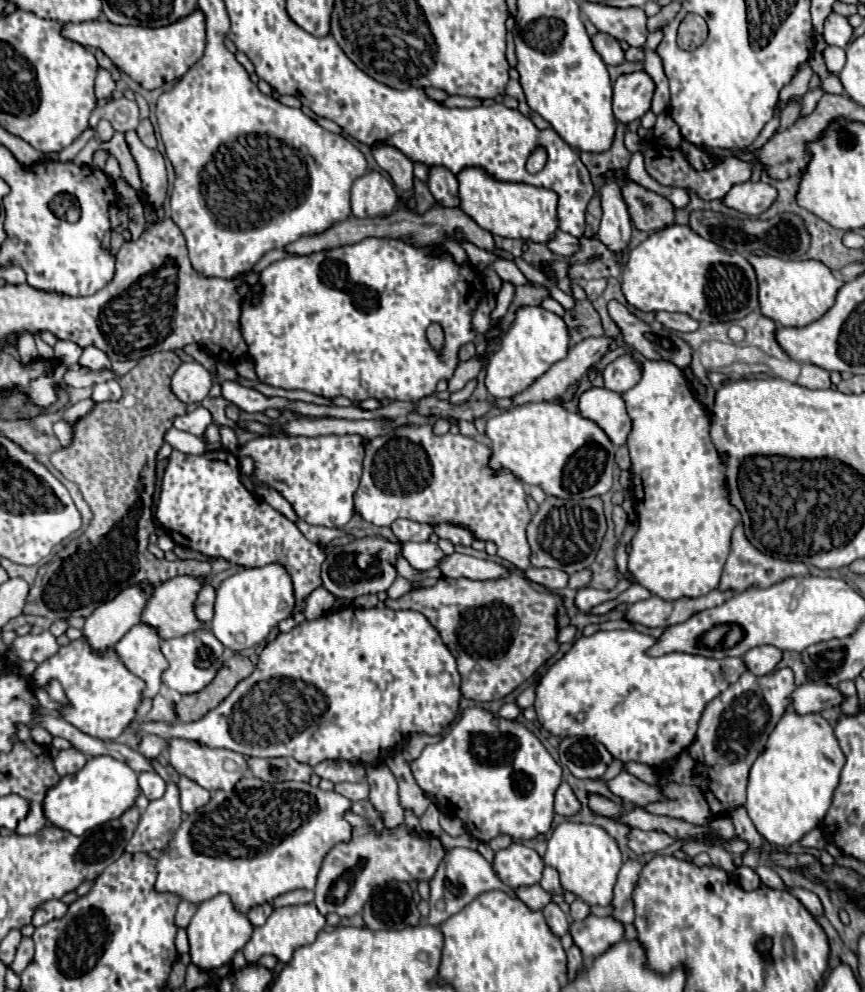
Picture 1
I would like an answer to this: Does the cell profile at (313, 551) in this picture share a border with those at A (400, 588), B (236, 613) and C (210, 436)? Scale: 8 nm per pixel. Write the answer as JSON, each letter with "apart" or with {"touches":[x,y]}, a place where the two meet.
{"A":"apart","B":{"touches":[285,570]},"C":{"touches":[213,449]}}

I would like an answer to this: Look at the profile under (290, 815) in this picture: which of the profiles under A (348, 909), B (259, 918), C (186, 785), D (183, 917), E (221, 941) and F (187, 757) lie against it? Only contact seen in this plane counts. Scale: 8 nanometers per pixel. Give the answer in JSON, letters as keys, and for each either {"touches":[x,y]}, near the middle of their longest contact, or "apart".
{"A":{"touches":[335,844]},"B":{"touches":[257,905]},"C":{"touches":[200,807]},"D":{"touches":[189,901]},"E":{"touches":[229,898]},"F":{"touches":[230,788]}}

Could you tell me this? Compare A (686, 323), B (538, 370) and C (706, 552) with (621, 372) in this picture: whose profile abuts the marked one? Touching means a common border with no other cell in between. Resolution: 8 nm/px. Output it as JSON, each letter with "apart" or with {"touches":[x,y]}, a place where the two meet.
{"A":"apart","B":"apart","C":{"touches":[640,373]}}

